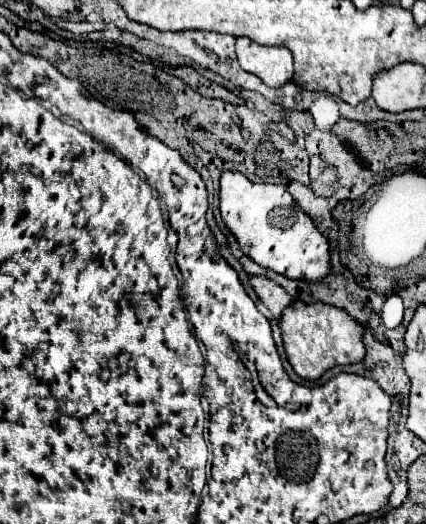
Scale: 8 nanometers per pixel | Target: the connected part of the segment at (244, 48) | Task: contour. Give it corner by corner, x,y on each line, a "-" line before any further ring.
245,36
237,38
237,60
239,66
259,76
267,86
277,88
293,78
293,58
283,46
263,46

